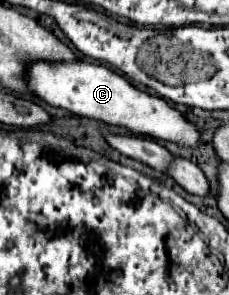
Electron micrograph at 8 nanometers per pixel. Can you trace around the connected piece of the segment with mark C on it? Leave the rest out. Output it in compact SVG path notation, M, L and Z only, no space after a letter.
M76 61L76 63L34 63L28 69L30 89L54 107L62 107L74 115L102 121L106 125L124 127L132 135L152 137L156 141L170 141L178 147L196 149L200 145L200 129L190 123L180 111L170 107L162 97L140 91L128 83L122 75L110 71L104 65Z

